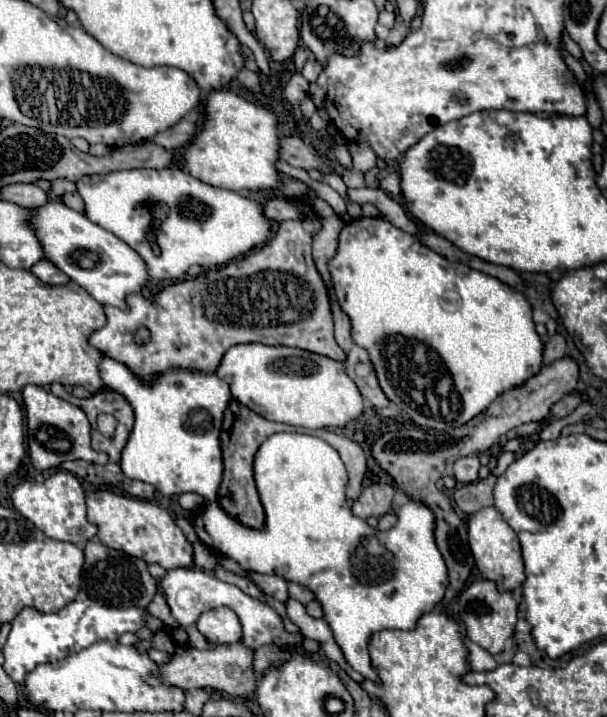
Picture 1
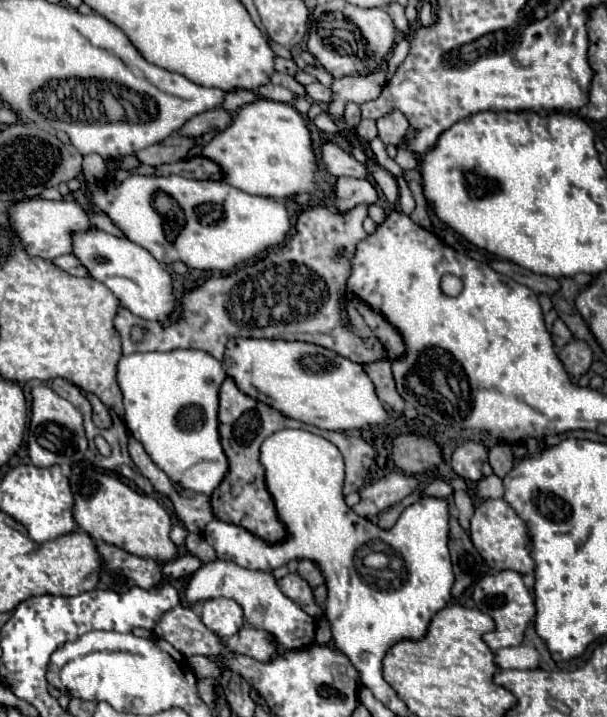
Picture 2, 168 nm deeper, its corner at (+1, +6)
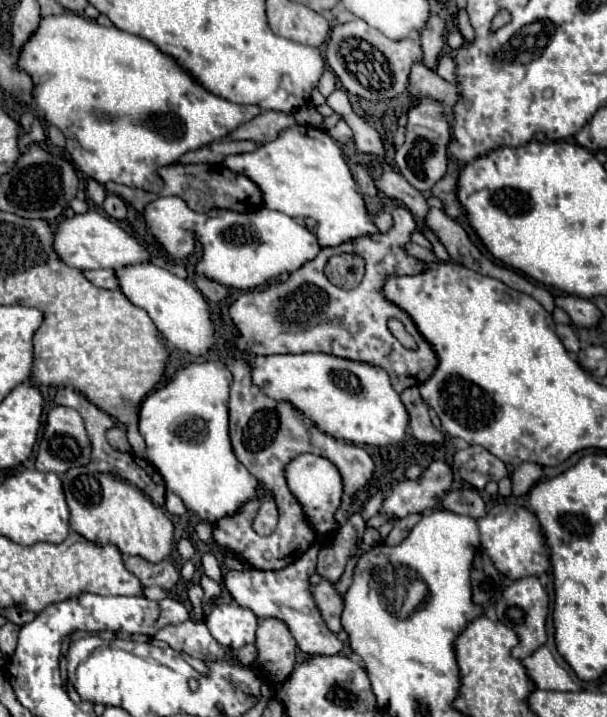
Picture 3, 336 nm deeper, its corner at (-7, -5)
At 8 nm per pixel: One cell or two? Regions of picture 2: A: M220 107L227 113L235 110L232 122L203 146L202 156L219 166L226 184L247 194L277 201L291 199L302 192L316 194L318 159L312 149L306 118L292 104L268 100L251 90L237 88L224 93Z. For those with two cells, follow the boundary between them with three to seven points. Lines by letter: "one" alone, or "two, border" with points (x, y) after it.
A: two, border (259, 96), (252, 101), (243, 103), (235, 110)

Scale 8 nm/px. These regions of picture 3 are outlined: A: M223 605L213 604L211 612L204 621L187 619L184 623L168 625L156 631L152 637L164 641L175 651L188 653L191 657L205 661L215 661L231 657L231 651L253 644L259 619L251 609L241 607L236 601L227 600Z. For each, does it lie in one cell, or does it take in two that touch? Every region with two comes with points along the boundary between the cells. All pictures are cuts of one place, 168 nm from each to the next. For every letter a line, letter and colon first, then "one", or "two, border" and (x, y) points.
A: two, border (204, 621), (210, 634), (230, 651)

